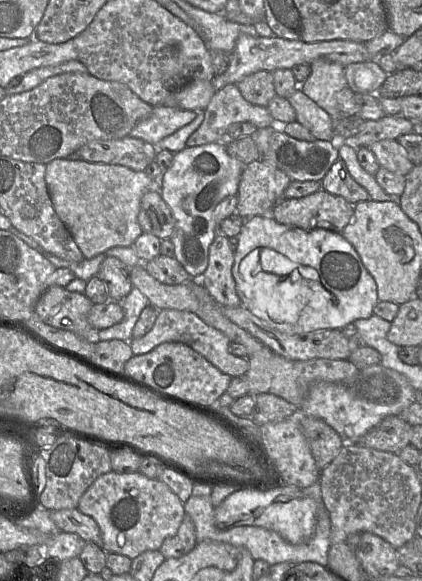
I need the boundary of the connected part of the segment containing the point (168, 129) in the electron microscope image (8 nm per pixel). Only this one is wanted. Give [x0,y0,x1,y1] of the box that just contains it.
[129,105,196,145]

